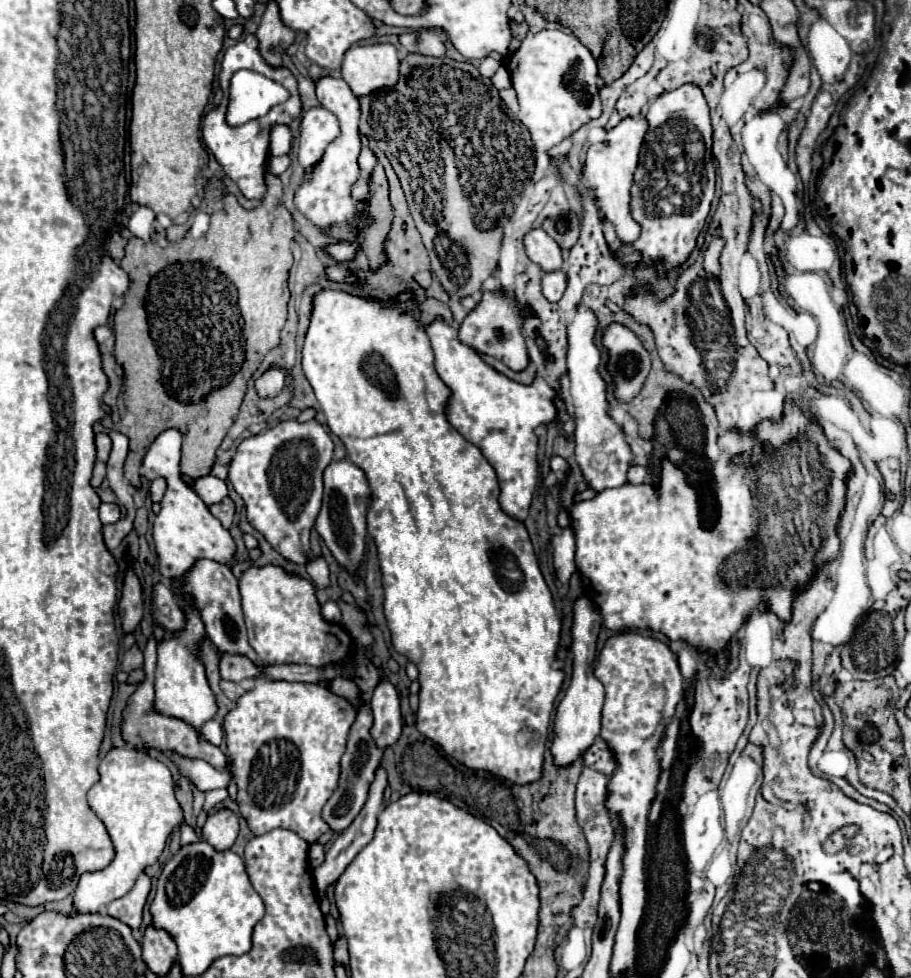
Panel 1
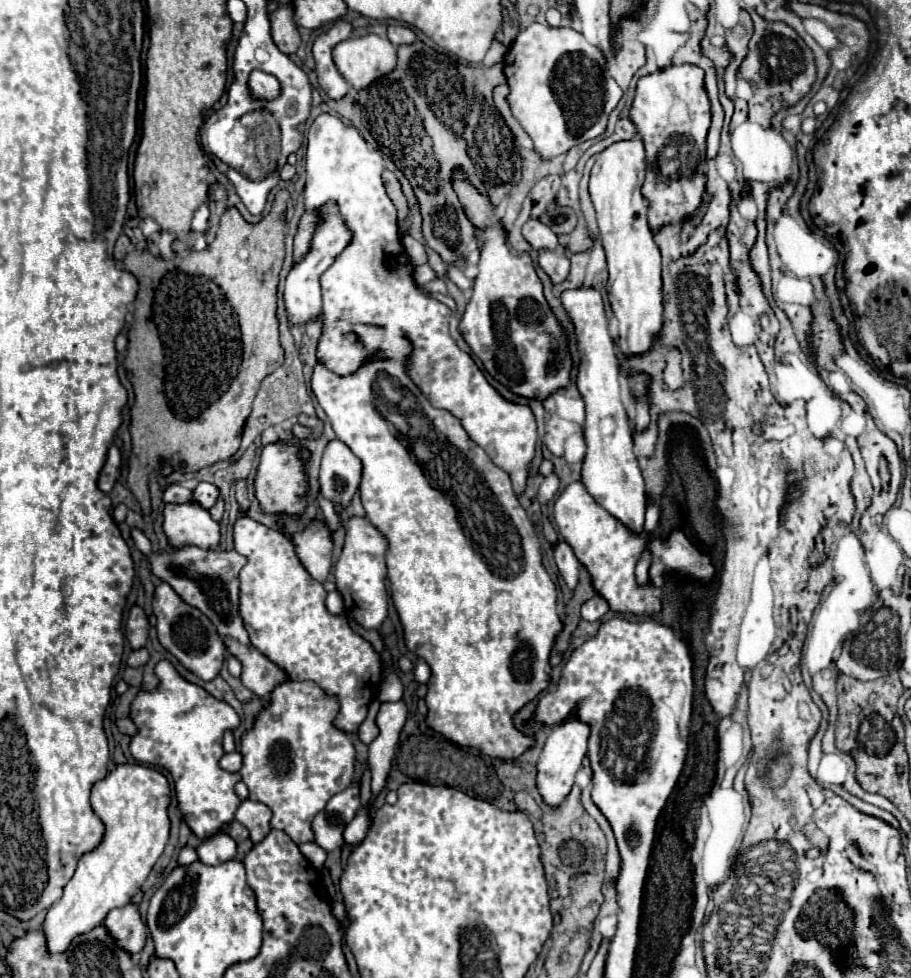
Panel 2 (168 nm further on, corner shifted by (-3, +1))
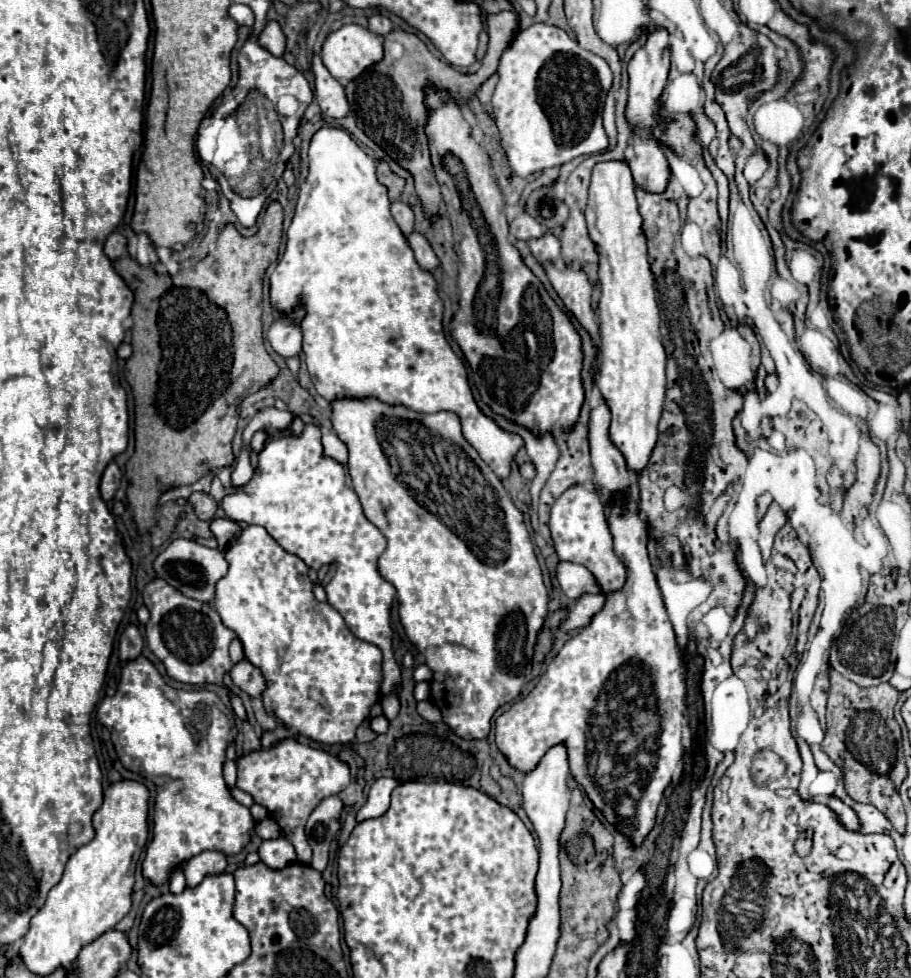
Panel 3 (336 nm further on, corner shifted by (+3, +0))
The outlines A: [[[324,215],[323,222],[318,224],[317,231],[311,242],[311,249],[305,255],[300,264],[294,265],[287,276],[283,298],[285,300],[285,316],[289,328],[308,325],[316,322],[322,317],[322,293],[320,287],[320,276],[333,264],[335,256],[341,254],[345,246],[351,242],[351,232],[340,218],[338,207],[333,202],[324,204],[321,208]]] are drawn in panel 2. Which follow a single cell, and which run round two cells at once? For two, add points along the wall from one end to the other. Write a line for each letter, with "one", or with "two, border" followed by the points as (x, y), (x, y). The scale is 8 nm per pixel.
A: one

